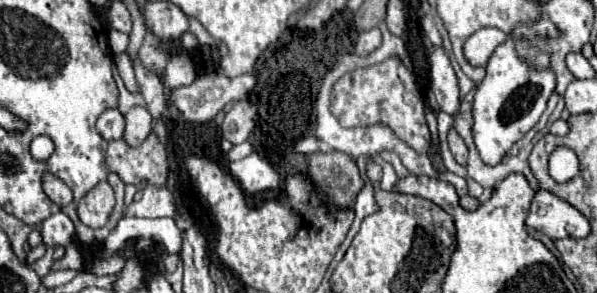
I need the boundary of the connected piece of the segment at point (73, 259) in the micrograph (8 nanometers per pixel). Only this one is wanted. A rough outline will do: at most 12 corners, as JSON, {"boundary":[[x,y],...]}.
{"boundary":[[67,247],[63,259],[53,261],[51,271],[83,269],[83,257],[77,247]]}

